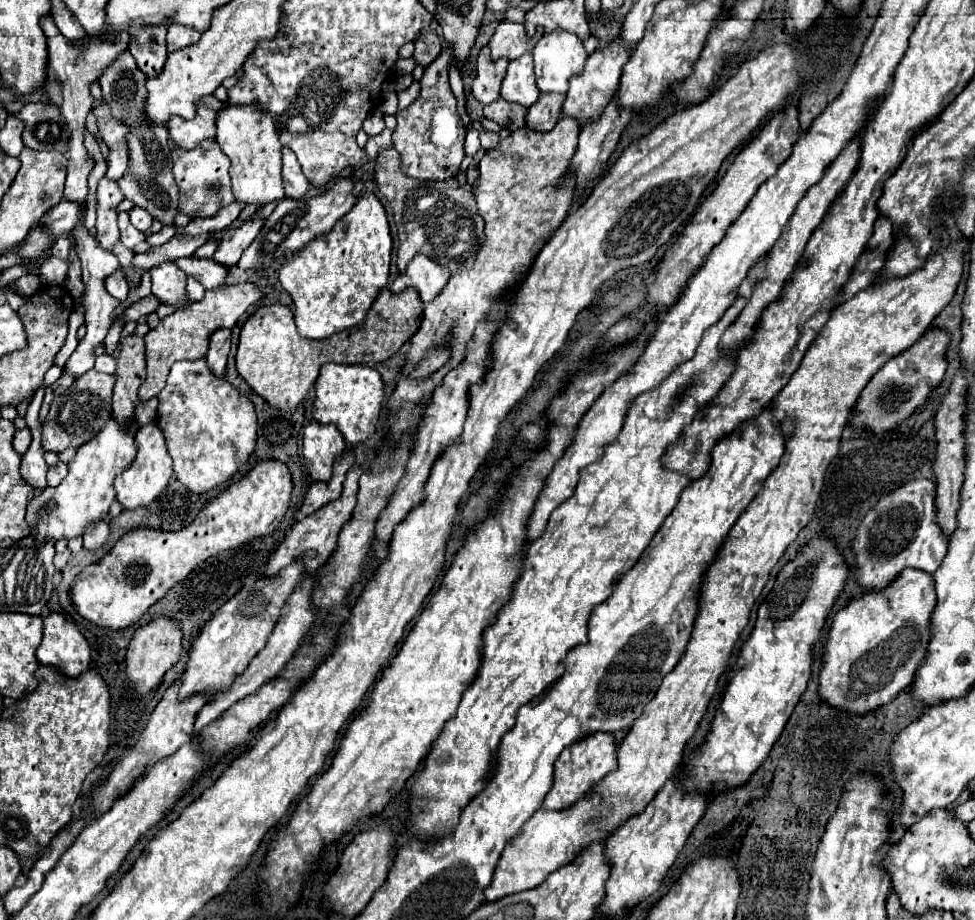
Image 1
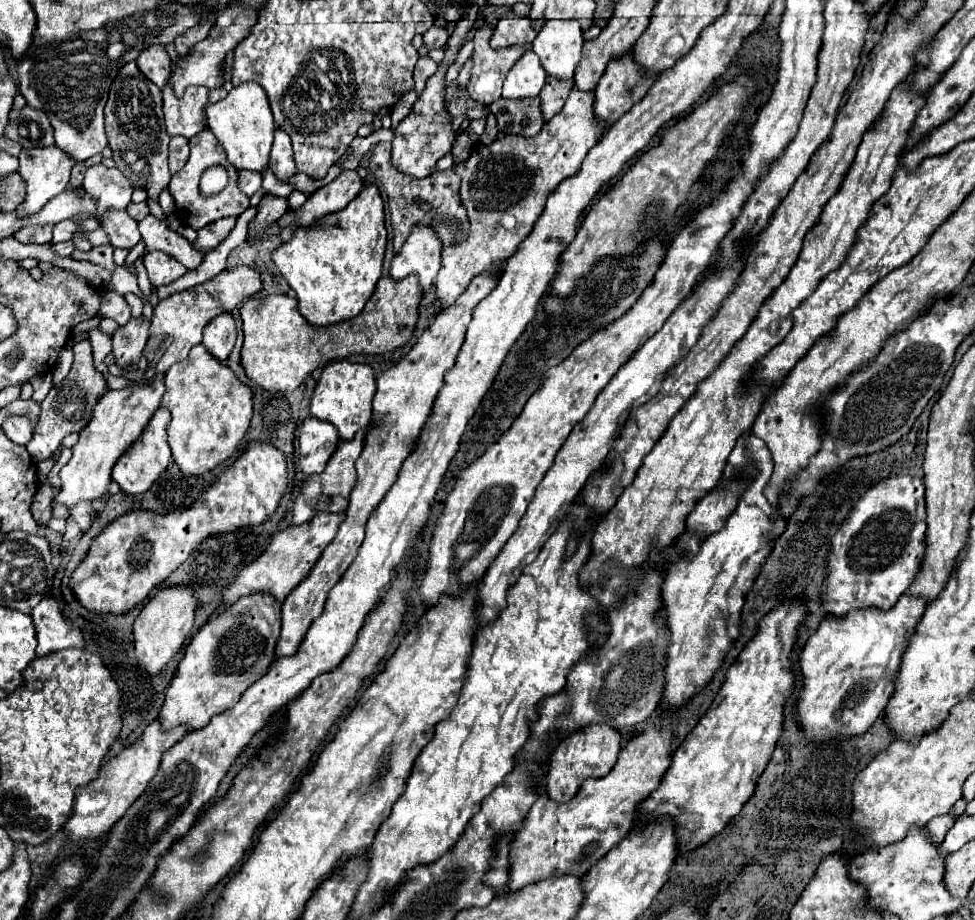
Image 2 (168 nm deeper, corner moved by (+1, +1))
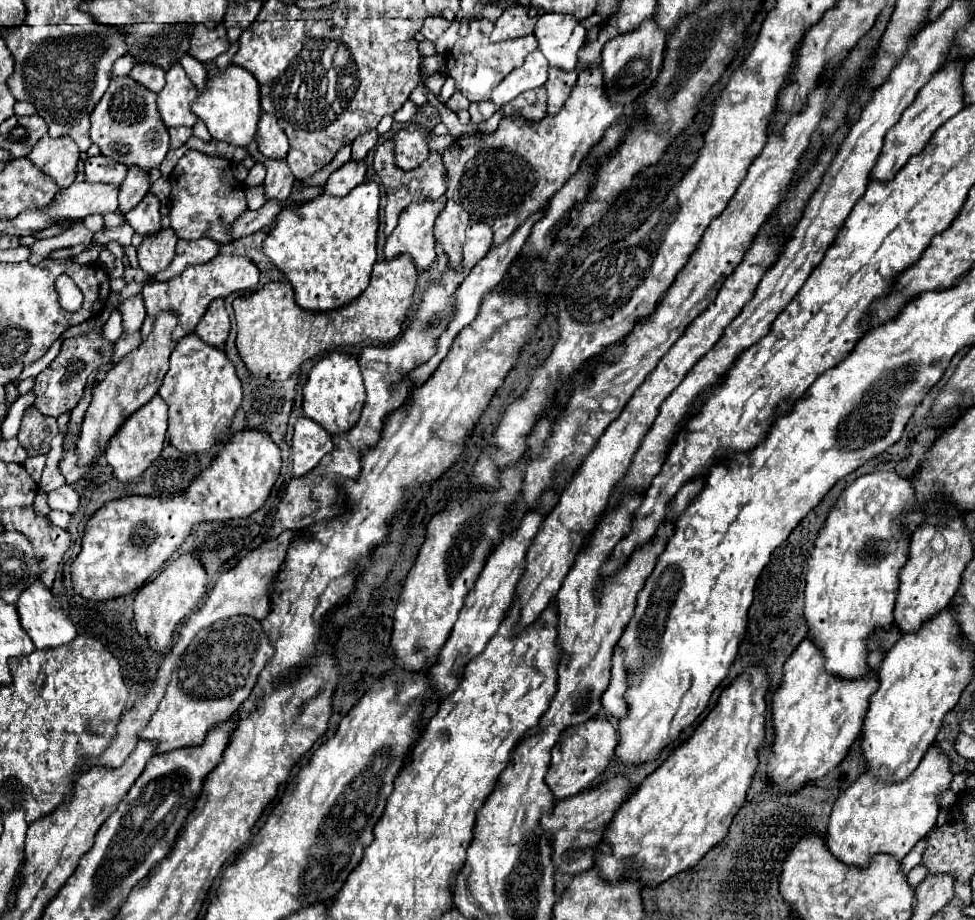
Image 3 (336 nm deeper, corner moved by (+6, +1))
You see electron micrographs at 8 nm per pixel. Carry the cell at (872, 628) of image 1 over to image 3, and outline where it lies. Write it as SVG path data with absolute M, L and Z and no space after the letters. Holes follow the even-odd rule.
M893 623L889 629L875 629L867 637L867 665L871 673L857 679L843 679L825 669L825 655L819 647L805 637L791 657L785 661L785 675L773 695L773 727L775 743L769 755L769 779L779 791L793 793L807 781L819 779L835 769L847 755L849 747L857 741L863 729L863 719L869 709L869 697L879 689L877 671L885 653L903 637Z

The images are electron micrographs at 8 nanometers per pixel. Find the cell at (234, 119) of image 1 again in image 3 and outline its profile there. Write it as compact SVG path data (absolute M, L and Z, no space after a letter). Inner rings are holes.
M229 65L225 75L209 77L209 89L197 97L193 103L193 113L205 121L209 133L217 141L231 143L235 147L247 147L255 141L259 117L261 117L261 103L259 103L259 85L251 73L243 67Z

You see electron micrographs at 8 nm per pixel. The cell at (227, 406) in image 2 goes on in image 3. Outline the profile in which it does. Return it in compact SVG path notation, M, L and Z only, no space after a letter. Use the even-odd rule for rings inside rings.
M191 333L183 337L171 353L171 365L159 389L159 397L169 405L169 443L181 453L193 455L209 451L223 439L241 405L243 391L227 355Z

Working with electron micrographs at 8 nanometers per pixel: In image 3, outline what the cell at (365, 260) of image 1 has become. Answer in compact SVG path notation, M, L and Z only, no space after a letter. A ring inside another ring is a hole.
M365 181L345 197L319 195L293 211L277 215L275 229L263 241L263 253L293 285L301 309L321 313L341 309L359 297L377 261L379 185Z

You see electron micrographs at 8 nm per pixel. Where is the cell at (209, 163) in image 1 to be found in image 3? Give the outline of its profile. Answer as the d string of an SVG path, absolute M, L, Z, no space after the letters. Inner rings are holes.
M187 149L169 175L171 181L171 229L179 239L209 237L219 243L231 243L229 223L245 209L245 191L231 175L231 163L217 155L205 155L197 149Z

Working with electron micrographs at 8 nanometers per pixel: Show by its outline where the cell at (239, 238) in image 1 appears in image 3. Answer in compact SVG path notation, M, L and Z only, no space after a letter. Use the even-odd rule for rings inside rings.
M265 161L265 167L267 167L267 177L263 181L263 189L265 189L267 201L271 199L287 201L293 193L293 181L295 181L295 177L291 177L287 163L285 161Z

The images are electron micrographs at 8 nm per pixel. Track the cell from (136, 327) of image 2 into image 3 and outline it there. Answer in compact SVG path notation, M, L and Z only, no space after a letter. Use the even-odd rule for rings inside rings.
M141 295L125 299L123 305L119 307L119 311L123 317L123 335L137 333L143 325L143 319L145 319L145 307L143 307Z

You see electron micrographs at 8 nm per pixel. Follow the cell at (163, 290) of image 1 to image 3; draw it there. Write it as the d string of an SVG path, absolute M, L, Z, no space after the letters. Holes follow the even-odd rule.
M163 229L163 233L155 237L155 241L143 241L141 247L137 249L139 267L147 275L165 271L175 257L175 245L177 245L177 235L173 233L173 229Z

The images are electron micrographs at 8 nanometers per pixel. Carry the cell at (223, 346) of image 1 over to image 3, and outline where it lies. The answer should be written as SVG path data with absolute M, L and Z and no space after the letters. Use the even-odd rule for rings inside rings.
M223 299L213 301L207 309L207 313L201 317L199 325L195 327L195 335L201 337L211 347L223 349L227 337L229 337L229 315L223 305Z

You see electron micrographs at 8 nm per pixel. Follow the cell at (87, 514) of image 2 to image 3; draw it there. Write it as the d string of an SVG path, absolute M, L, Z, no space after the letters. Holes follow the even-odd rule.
M63 485L49 493L49 507L57 511L67 511L73 515L79 507L79 495L71 485Z

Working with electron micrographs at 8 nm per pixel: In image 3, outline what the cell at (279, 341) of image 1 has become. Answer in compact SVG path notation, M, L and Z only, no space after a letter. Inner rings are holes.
M399 257L395 261L381 261L375 263L373 273L371 273L371 283L369 287L349 305L327 311L327 313L311 313L301 309L295 299L293 299L293 287L285 281L269 283L261 287L259 291L251 293L249 297L237 297L233 301L235 309L235 319L237 319L237 351L255 377L265 377L271 381L285 381L289 379L303 361L309 361L325 351L337 351L347 345L385 345L395 341L401 331L403 323L411 311L413 305L413 293L415 293L415 279L417 279L417 269L411 261L411 257Z

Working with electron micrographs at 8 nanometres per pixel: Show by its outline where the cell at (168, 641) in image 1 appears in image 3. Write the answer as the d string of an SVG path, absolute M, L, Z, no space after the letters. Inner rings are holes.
M183 555L173 561L167 569L163 569L153 581L149 581L141 591L135 595L135 625L141 637L147 637L149 647L157 653L165 651L173 643L175 631L181 627L183 619L197 611L203 595L207 591L207 575L199 561L191 555Z

